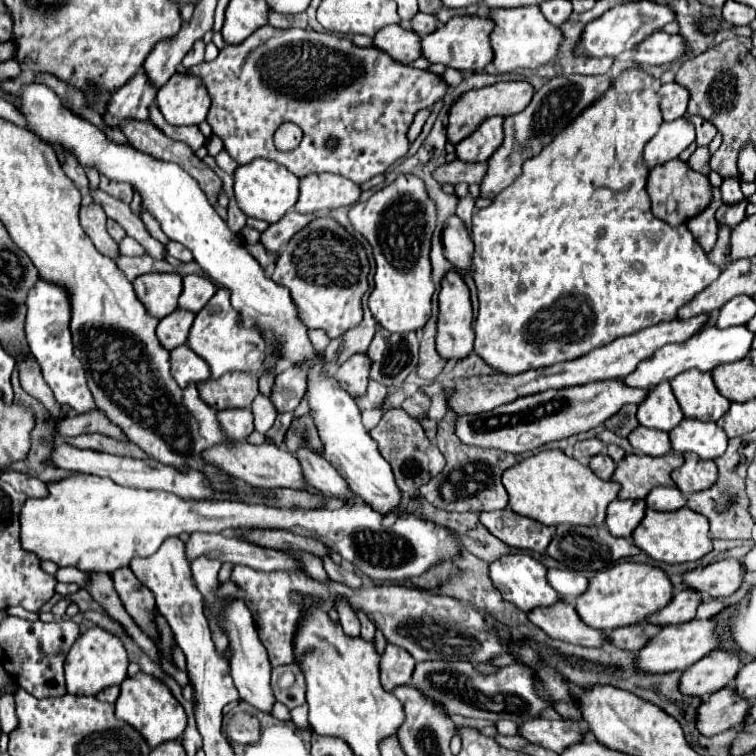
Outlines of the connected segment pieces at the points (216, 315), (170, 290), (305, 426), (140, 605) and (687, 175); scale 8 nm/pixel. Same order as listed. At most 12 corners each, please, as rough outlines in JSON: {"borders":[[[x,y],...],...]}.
{"borders":[[[221,288],[195,316],[187,346],[211,378],[261,372],[267,342],[241,326]],[[159,272],[133,280],[147,312],[163,318],[177,310],[181,276]],[[311,414],[293,422],[285,436],[287,450],[295,454],[307,444],[321,452],[321,440]],[[125,566],[111,574],[127,614],[155,638],[149,588]],[[675,158],[649,170],[653,214],[679,226],[707,208],[711,184]]]}

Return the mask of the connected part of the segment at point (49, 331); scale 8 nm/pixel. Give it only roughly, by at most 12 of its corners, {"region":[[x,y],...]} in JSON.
{"region":[[39,280],[27,344],[55,400],[93,410],[73,354],[69,292]]}

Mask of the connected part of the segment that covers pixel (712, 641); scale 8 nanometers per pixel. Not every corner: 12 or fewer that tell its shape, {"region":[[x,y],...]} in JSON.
{"region":[[715,620],[665,626],[637,656],[647,672],[685,670],[719,646]]}

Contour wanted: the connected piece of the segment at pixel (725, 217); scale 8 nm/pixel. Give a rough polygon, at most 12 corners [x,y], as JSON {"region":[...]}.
{"region":[[747,198],[733,206],[721,204],[717,222],[733,228],[745,218]]}

